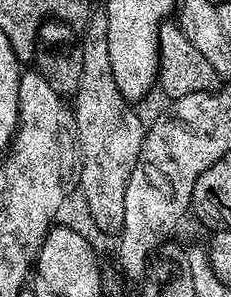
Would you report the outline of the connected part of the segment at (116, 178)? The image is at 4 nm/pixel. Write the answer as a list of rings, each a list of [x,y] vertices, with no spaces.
[[[94,18],[85,25],[84,31],[80,36],[82,46],[82,61],[84,68],[80,70],[80,82],[78,83],[78,91],[72,97],[72,111],[74,113],[74,127],[78,130],[78,148],[82,151],[82,183],[80,185],[80,196],[86,199],[86,208],[90,211],[90,220],[102,232],[111,232],[117,234],[122,231],[124,226],[124,190],[128,190],[128,178],[132,178],[132,170],[136,170],[136,158],[140,158],[140,146],[142,140],[146,136],[146,128],[144,120],[133,112],[131,101],[125,100],[120,94],[120,86],[116,86],[116,78],[112,74],[112,62],[108,62],[108,22],[104,18]]]

